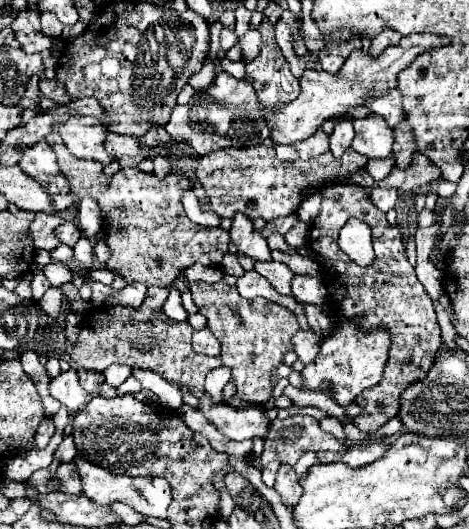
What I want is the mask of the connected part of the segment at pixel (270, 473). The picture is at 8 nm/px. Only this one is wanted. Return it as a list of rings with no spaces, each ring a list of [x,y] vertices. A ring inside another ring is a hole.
[[[272,461],[263,468],[261,472],[262,479],[268,487],[272,488],[274,486],[276,474],[280,465],[281,465],[280,462]]]

